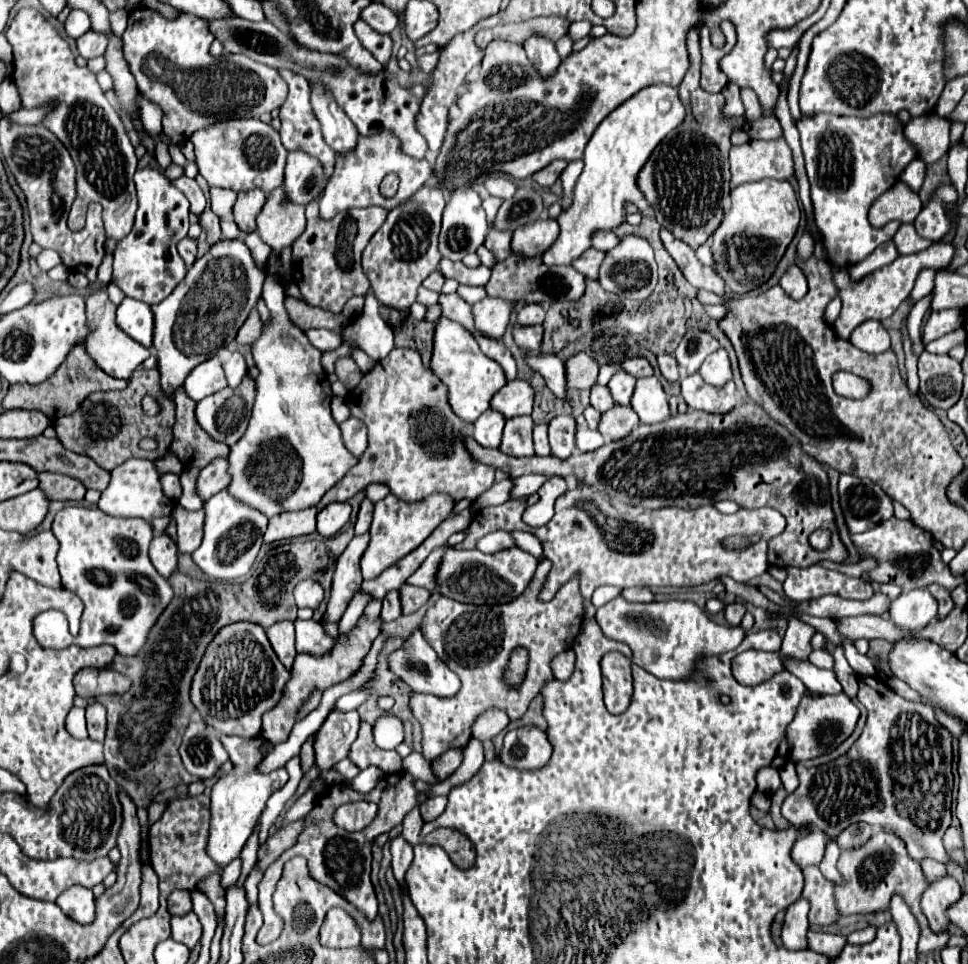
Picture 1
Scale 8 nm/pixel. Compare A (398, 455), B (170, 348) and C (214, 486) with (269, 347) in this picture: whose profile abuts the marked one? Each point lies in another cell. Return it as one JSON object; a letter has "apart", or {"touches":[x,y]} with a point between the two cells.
{"A":{"touches":[337,481]},"B":{"touches":[262,287]},"C":{"touches":[228,472]}}

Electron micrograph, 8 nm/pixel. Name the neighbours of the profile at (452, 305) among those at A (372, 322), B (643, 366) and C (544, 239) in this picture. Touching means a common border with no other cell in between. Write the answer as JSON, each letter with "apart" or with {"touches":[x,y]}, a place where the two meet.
{"A":"apart","B":"apart","C":"apart"}

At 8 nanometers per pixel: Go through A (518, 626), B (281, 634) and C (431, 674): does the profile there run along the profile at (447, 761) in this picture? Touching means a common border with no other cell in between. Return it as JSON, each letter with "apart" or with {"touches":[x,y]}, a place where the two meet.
{"A":{"touches":[442,753]},"B":"apart","C":"apart"}

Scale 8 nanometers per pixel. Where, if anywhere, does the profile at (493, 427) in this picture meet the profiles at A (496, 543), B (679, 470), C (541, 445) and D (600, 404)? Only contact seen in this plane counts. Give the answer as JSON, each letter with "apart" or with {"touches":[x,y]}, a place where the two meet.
{"A":"apart","B":{"touches":[481,444]},"C":"apart","D":"apart"}

